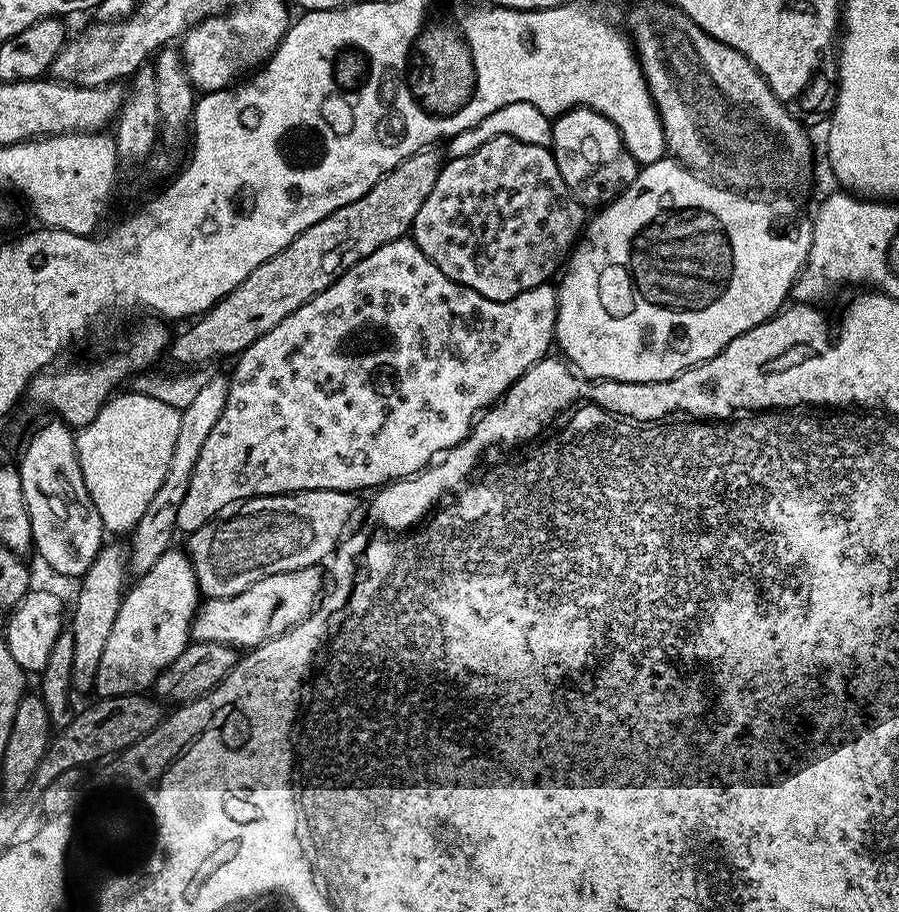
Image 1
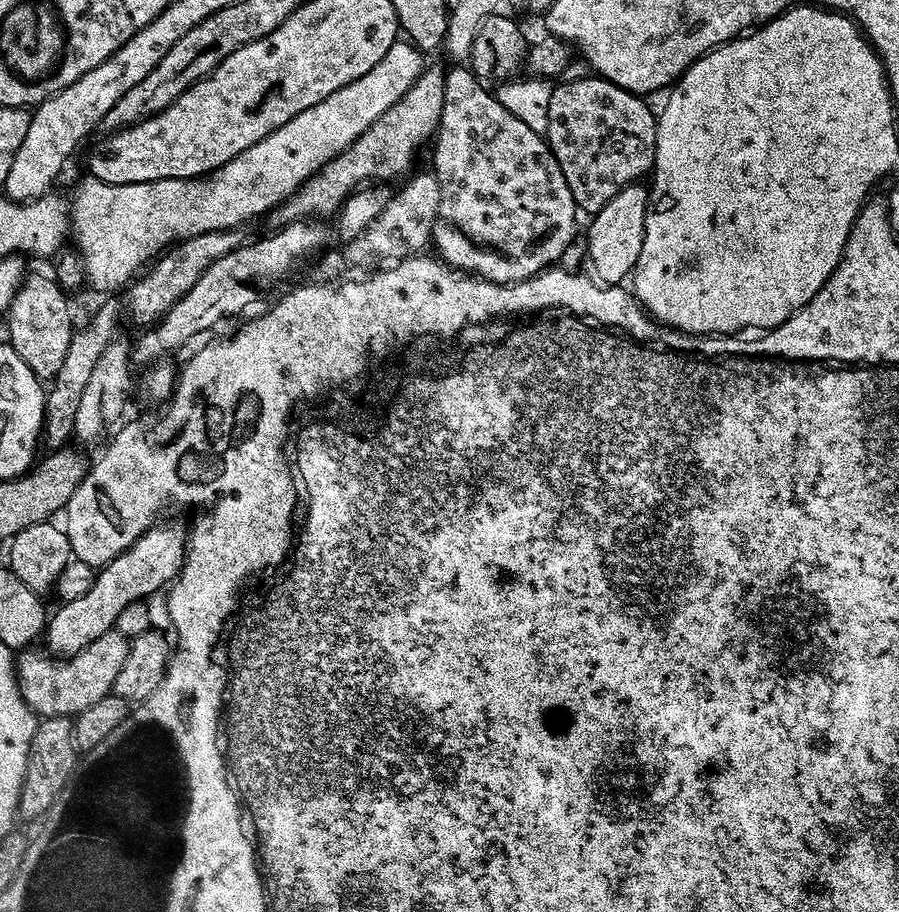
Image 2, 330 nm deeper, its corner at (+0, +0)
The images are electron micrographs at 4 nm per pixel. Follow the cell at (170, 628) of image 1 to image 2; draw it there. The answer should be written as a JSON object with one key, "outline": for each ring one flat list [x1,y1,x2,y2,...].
{"outline":[[115,630,102,634,102,638,98,638,98,642,94,642,90,646,86,646,83,652,79,652,77,656,65,659,63,662,57,663,55,659,47,651,32,652,36,650,24,650,15,657,16,661,16,681,20,687,20,693,24,699,24,703,36,713,37,717,47,718,49,716,67,716,75,717,82,714,87,708,93,708,99,700,103,700,105,696,112,692,112,683,114,678,118,678,118,669,122,666,122,662,128,653,129,641,121,632]]}

